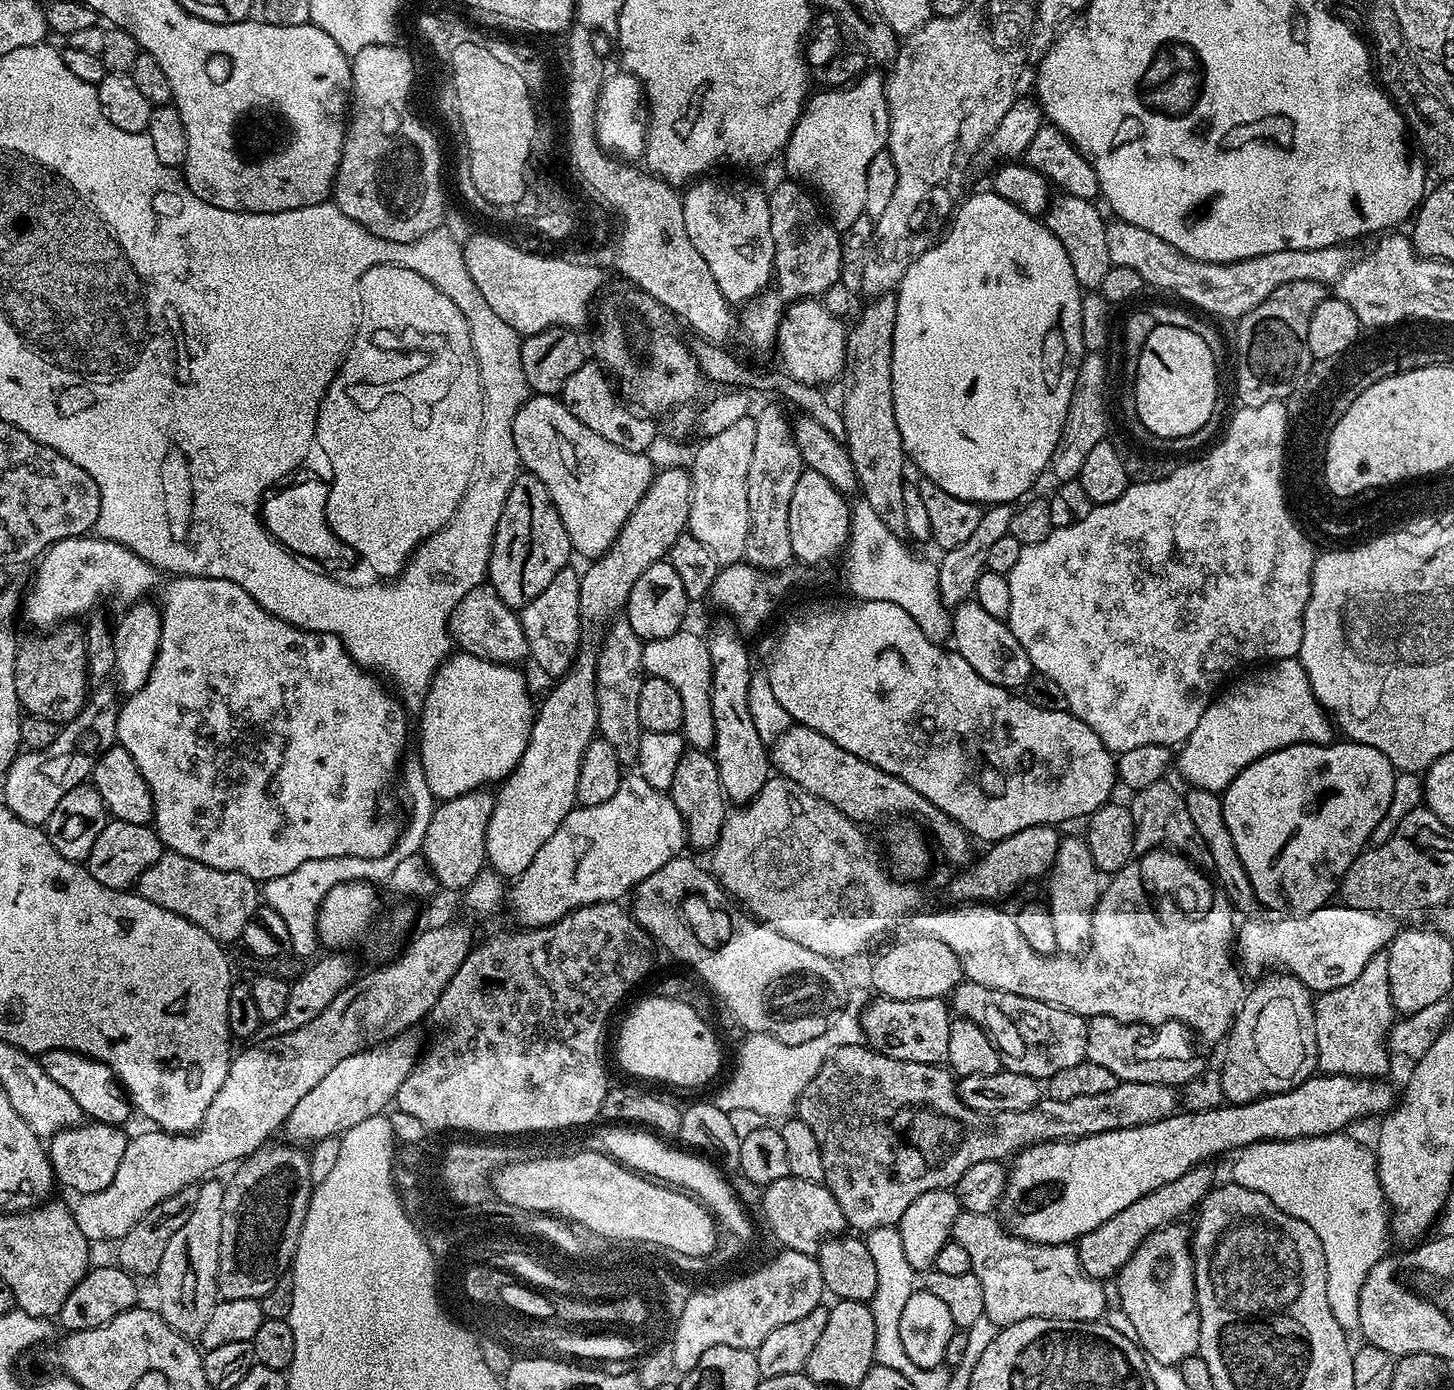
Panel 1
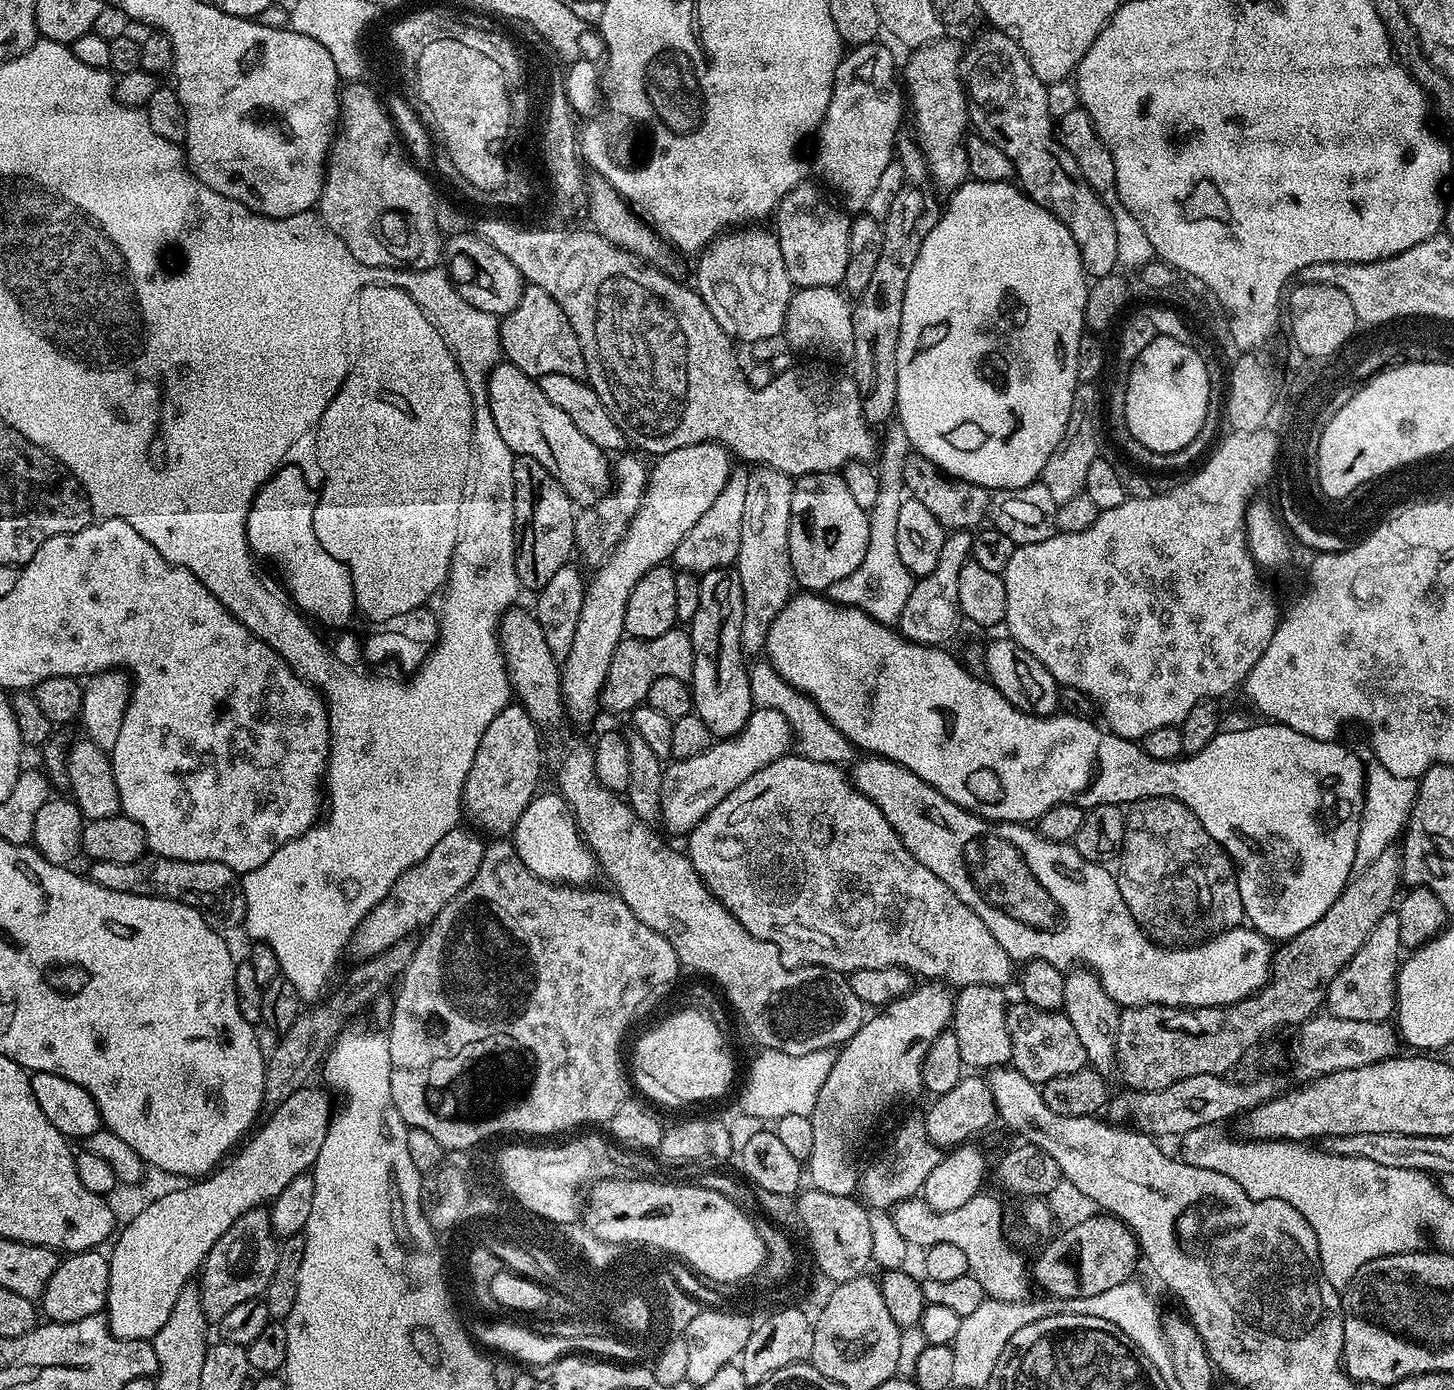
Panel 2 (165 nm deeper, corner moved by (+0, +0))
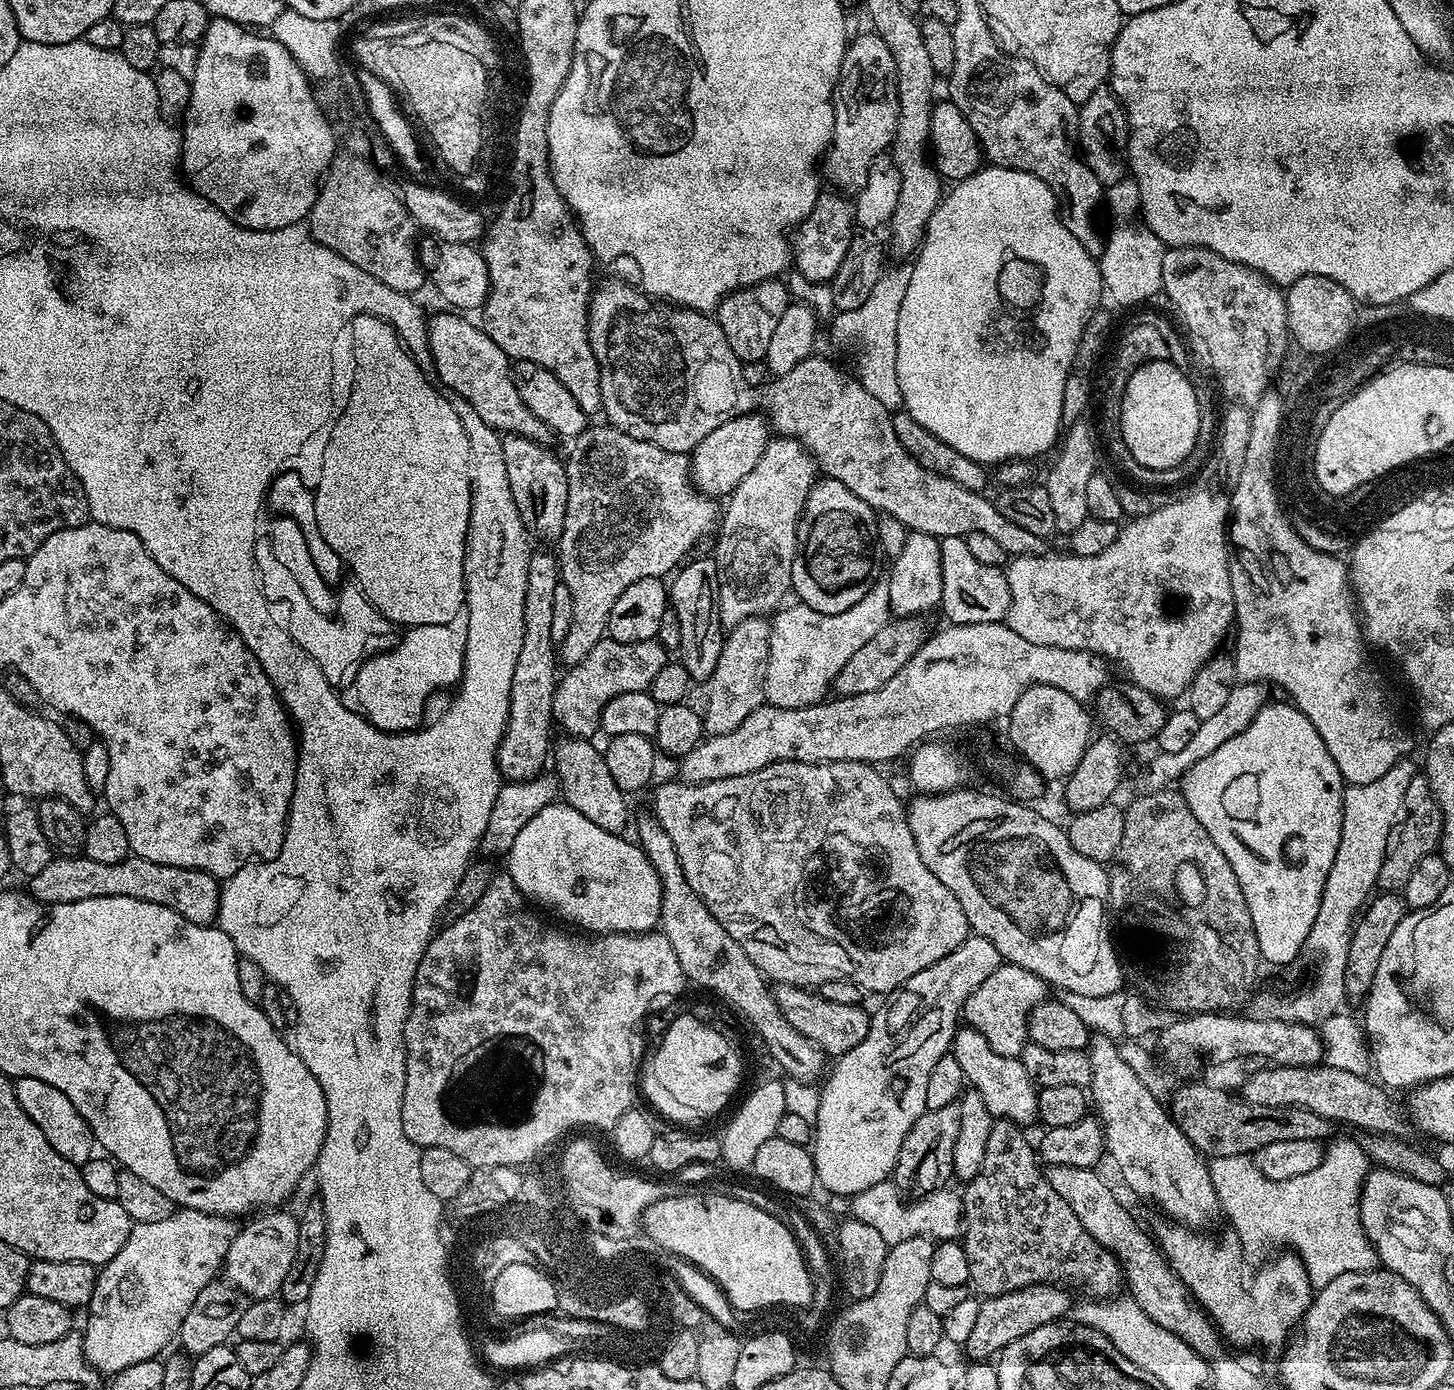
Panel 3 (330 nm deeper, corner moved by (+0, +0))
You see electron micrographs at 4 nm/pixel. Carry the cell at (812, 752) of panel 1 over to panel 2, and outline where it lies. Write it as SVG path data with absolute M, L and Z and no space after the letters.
M868 754L857 759L851 765L850 779L859 792L864 794L866 798L870 798L870 802L874 802L874 806L878 806L878 810L882 810L886 822L890 822L890 826L894 826L894 830L902 838L906 850L910 850L910 854L914 854L914 858L918 858L918 862L922 862L922 866L926 866L926 870L930 870L935 876L942 878L942 882L946 882L946 886L950 886L950 890L954 890L954 894L958 894L958 898L962 898L962 902L966 902L966 906L970 906L970 910L974 910L974 914L978 914L978 918L982 918L986 930L990 930L990 934L994 934L998 946L1002 946L1002 950L1006 950L1006 954L1013 962L1041 960L1042 962L1050 962L1050 966L1061 970L1068 970L1073 966L1083 966L1095 972L1108 997L1120 1005L1121 1009L1137 1008L1147 1004L1161 1004L1171 1008L1224 1008L1227 1004L1233 1004L1239 1000L1245 1000L1247 996L1256 995L1268 983L1274 971L1273 941L1267 940L1263 934L1251 926L1231 928L1191 946L1161 946L1155 941L1149 940L1144 931L1134 922L1126 902L1122 902L1122 890L1118 890L1115 875L1111 871L1108 873L1109 869L1105 865L1095 864L1082 858L1082 854L1078 854L1078 850L1071 843L1050 842L1041 836L1035 827L1028 824L999 824L996 820L987 820L977 816L974 812L967 812L962 806L950 802L950 798L938 794L938 790L934 790L934 786L922 782L922 778L918 778L918 774L906 770L901 764L895 764L892 760L885 760L883 756Z

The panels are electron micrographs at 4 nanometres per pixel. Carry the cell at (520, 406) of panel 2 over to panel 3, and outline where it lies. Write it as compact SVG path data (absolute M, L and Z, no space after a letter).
M444 310L428 321L428 350L430 364L435 368L438 378L449 393L466 398L482 422L486 422L501 434L525 436L537 440L539 444L548 444L550 431L547 425L534 416L530 406L522 400L518 392L513 365L508 355L484 333L479 323L471 324L467 315Z

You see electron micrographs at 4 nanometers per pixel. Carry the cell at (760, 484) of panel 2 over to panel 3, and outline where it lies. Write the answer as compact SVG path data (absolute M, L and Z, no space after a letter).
M751 616L738 626L734 626L727 633L722 654L718 654L718 666L714 666L714 674L706 682L708 688L708 705L702 708L704 731L708 736L730 734L730 730L738 730L754 710L758 710L765 703L764 687L766 686L766 666L770 658L770 630L771 623L763 616Z

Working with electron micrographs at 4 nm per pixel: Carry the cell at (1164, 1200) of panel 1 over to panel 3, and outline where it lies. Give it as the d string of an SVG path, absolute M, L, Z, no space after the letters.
M1035 1284L1010 1294L981 1299L974 1330L962 1345L962 1352L969 1356L969 1361L988 1362L999 1357L1004 1348L1010 1346L1010 1342L1018 1342L1018 1338L1030 1334L1030 1330L1063 1321L1069 1315L1074 1300L1062 1289L1055 1284Z

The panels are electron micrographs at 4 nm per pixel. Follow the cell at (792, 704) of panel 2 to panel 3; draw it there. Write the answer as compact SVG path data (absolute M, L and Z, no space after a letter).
M884 582L876 583L866 594L866 598L862 598L862 602L850 606L850 610L842 610L842 614L822 614L799 602L781 607L770 620L772 629L770 658L766 666L765 701L776 708L809 708L811 704L821 703L835 685L836 675L842 670L842 666L846 666L846 661L861 646L866 646L866 642L870 642L870 638L874 638L874 634L878 634L878 630L882 630L882 626L886 626L891 619L890 590Z

